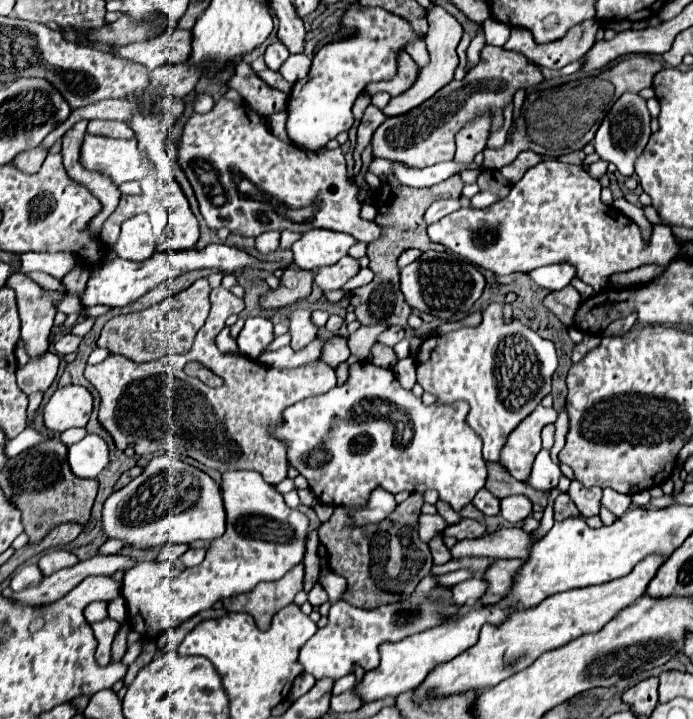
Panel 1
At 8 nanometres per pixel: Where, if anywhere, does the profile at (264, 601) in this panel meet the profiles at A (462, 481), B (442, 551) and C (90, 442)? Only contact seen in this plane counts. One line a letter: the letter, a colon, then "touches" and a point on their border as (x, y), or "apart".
A: apart
B: apart
C: apart

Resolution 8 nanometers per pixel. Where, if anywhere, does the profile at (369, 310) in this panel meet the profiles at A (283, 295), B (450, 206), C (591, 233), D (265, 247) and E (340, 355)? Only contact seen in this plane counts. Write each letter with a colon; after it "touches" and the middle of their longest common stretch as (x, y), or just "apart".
A: apart
B: touches (435, 201)
C: touches (432, 240)
D: apart
E: apart

